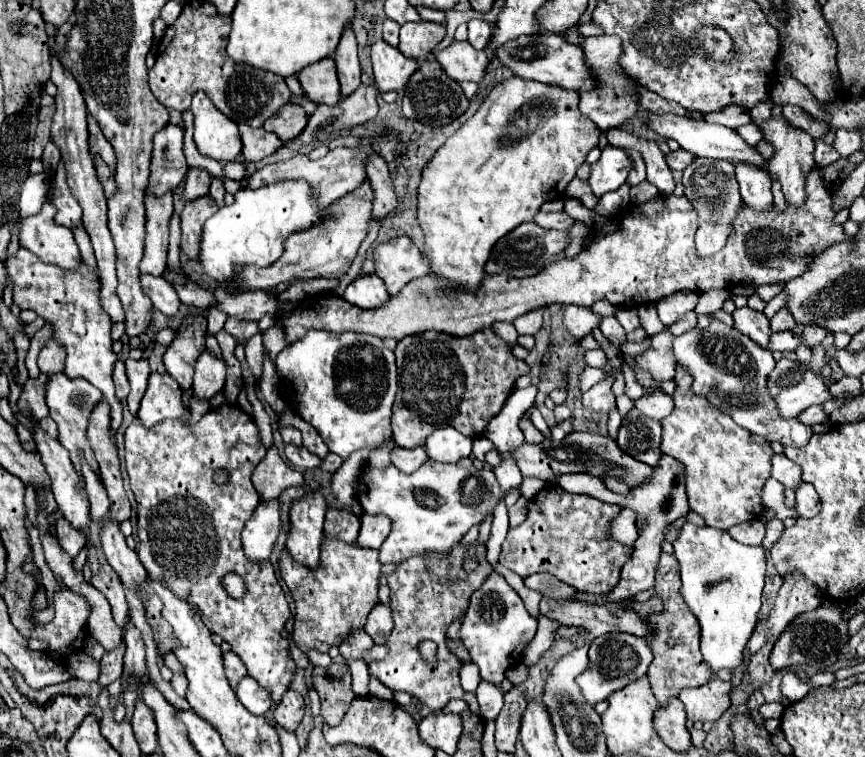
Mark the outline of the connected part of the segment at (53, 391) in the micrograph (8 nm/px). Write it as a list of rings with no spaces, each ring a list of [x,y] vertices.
[[[56,373],[50,377],[52,377],[52,381],[48,381],[46,401],[50,407],[50,417],[58,425],[58,441],[70,451],[70,461],[72,461],[72,465],[80,477],[82,477],[82,473],[80,473],[80,457],[82,455],[88,461],[88,465],[92,467],[92,471],[98,473],[98,463],[96,463],[94,451],[88,443],[86,429],[88,429],[88,419],[90,419],[92,409],[104,399],[104,395],[94,385],[88,385],[86,379],[68,379],[64,373]]]

